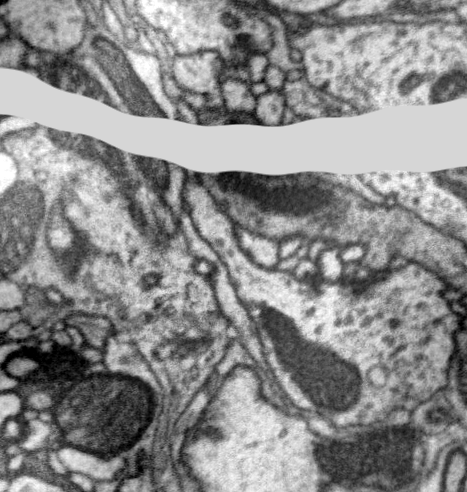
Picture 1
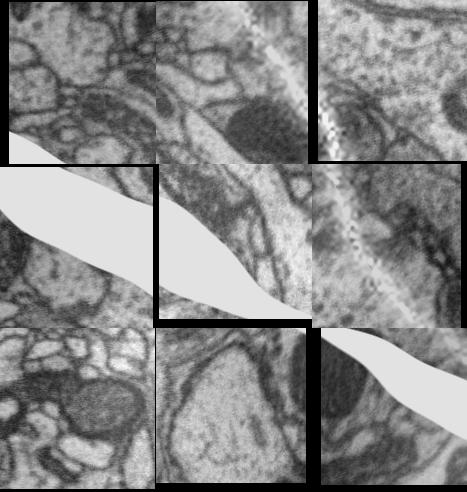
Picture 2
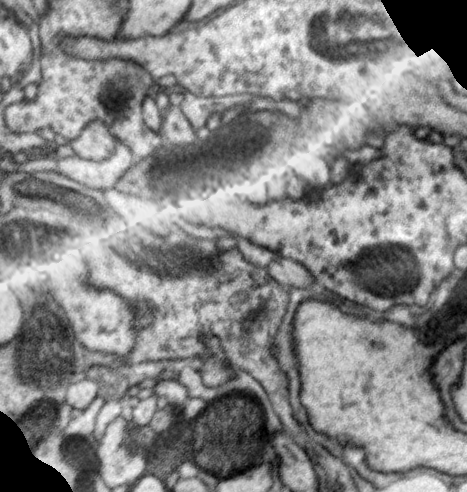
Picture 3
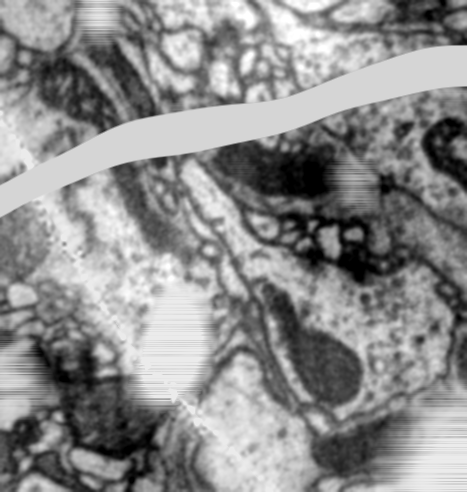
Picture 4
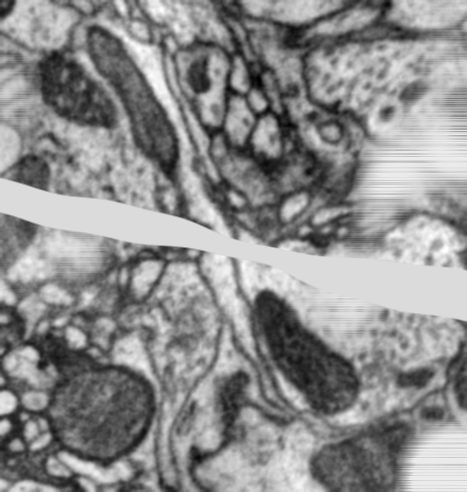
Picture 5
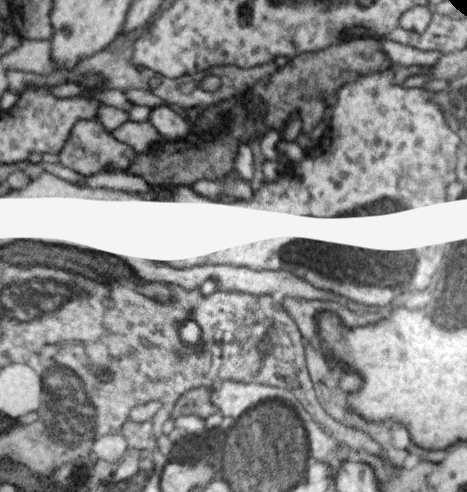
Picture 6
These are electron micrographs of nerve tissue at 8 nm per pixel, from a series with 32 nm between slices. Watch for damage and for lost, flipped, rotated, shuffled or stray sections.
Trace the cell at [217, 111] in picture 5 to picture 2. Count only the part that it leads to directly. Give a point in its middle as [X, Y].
[212, 66]

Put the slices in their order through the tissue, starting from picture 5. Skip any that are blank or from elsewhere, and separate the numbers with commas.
5, 6, 1, 4, 3, 2

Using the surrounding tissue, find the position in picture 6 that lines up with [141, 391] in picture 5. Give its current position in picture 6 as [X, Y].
[275, 406]

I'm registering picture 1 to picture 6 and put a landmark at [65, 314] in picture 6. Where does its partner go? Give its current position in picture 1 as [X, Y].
[83, 164]

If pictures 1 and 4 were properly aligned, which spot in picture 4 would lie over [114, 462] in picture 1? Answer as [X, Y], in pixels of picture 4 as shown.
[125, 464]

